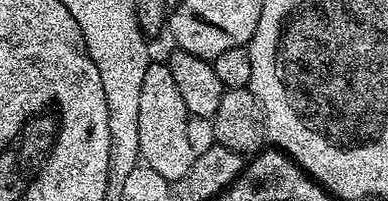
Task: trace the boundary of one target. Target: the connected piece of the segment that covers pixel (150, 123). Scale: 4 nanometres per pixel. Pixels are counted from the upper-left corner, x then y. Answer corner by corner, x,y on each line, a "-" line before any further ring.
150,63
148,70
144,70
144,83
140,89
141,163
156,170
156,174
165,180
173,182
184,178
196,155
196,147
190,141
190,123
192,117
184,106
184,98
180,98
180,89
172,79
169,63

